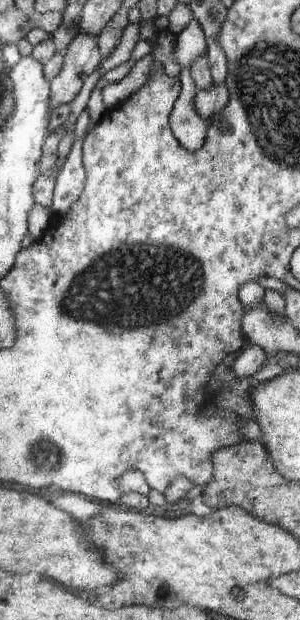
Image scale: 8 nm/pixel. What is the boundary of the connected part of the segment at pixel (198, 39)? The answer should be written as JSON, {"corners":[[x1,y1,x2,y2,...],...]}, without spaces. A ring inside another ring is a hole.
{"corners":[[193,17,183,32,180,32,176,37,175,60,182,69,190,69,190,64,203,53,206,53,208,49,200,22]]}

